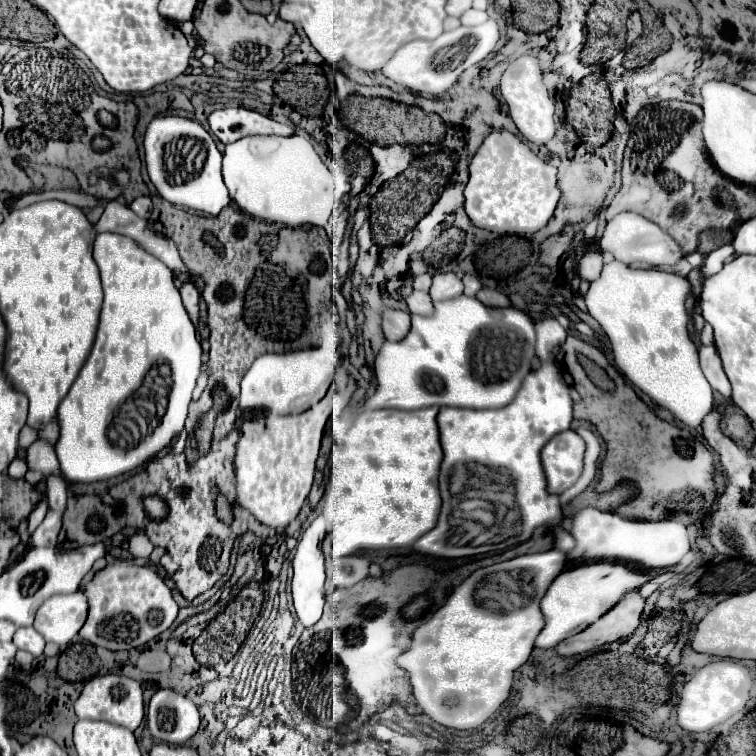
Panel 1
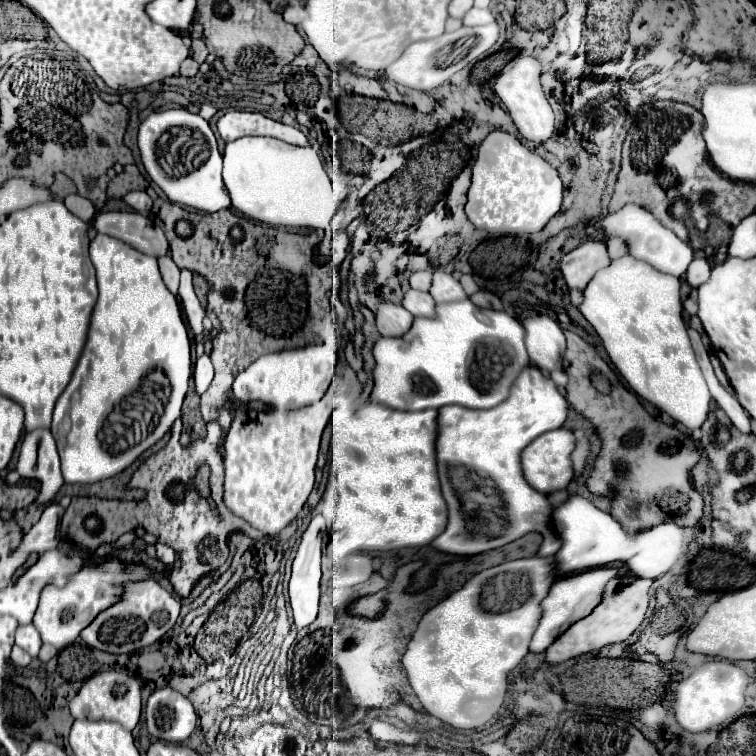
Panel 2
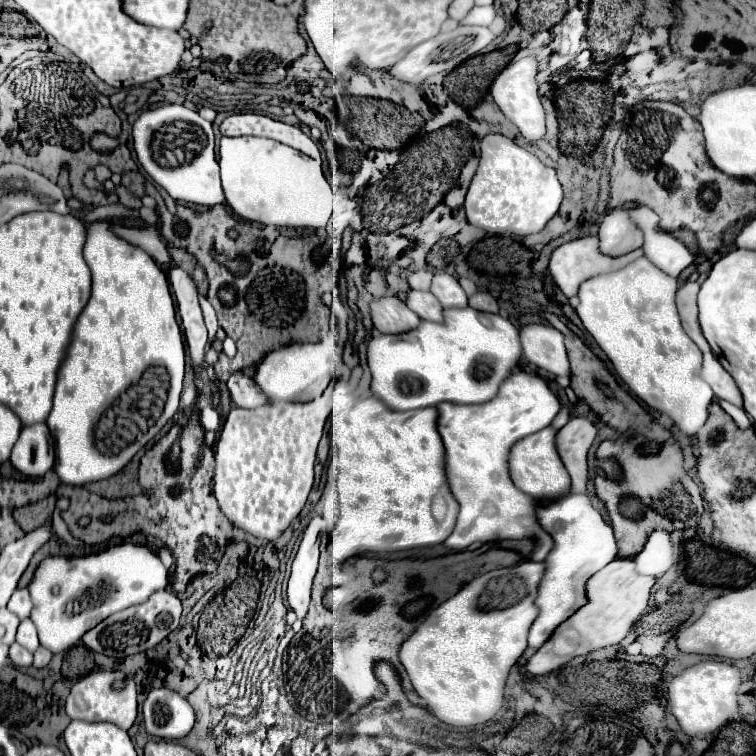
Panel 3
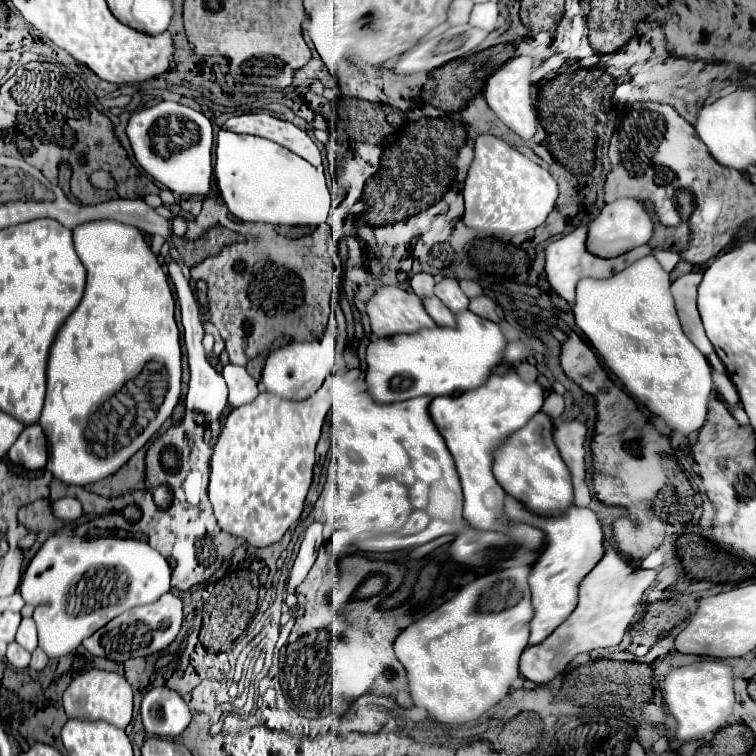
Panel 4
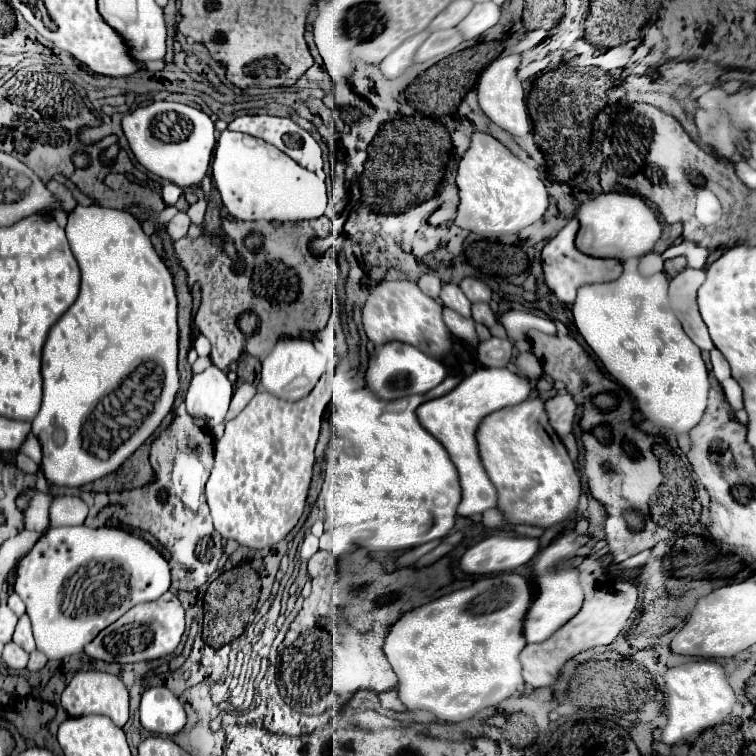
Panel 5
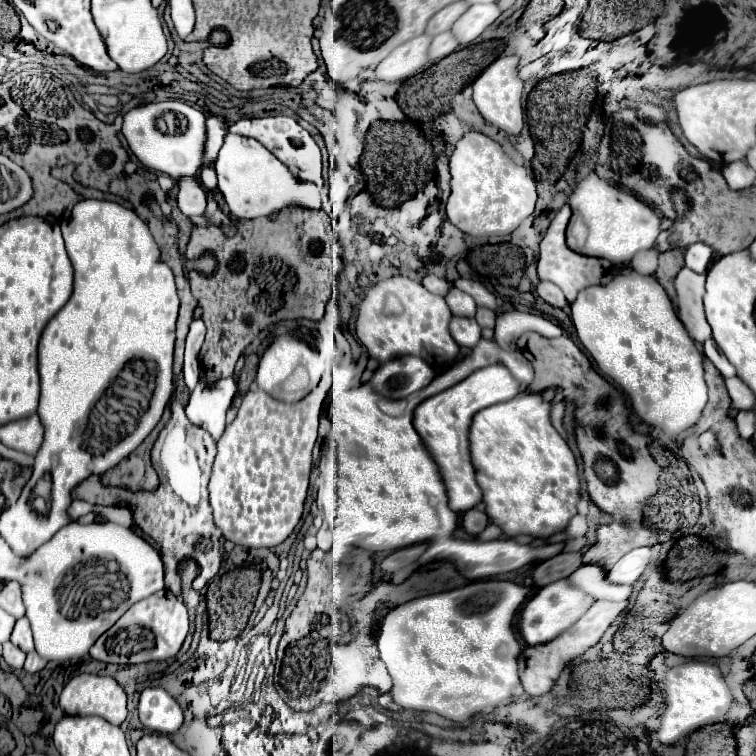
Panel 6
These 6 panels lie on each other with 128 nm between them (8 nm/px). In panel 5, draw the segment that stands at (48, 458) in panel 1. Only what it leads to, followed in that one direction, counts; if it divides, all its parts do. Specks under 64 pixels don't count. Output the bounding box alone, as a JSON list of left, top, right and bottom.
[20,434,40,464]

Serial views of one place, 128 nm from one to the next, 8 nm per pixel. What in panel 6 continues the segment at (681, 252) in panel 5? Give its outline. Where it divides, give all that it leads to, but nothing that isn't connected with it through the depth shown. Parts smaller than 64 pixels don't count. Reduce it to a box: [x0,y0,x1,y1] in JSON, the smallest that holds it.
[684,242,712,274]

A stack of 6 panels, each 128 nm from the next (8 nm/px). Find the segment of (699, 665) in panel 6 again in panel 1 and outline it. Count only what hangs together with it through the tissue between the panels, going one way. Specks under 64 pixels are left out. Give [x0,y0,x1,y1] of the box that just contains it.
[678,660,752,732]

